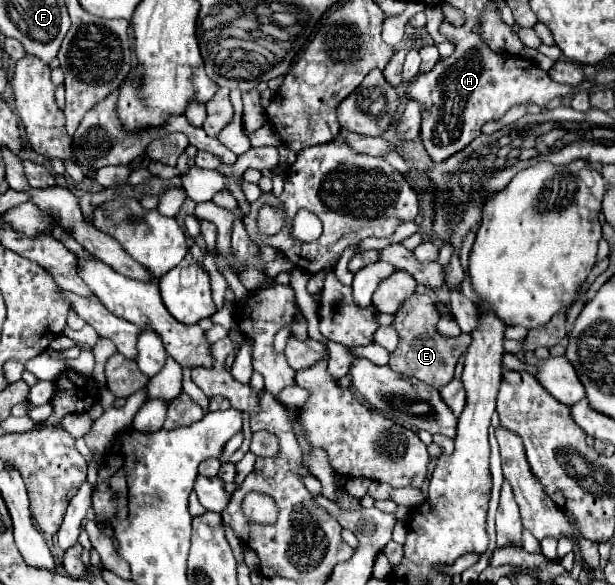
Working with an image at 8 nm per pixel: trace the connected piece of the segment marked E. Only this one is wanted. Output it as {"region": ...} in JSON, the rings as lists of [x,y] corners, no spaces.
{"region":[[[416,293],[414,297],[410,297],[396,313],[394,319],[394,327],[400,335],[400,343],[398,349],[392,353],[390,357],[390,367],[406,377],[416,377],[420,381],[424,381],[426,385],[432,385],[434,389],[440,389],[442,385],[446,385],[452,379],[454,367],[458,363],[458,357],[462,353],[466,353],[468,345],[470,345],[470,335],[462,333],[460,337],[442,337],[436,333],[436,323],[438,323],[438,309],[436,305],[430,301],[428,295],[420,295]]]}

